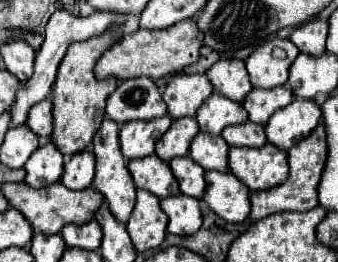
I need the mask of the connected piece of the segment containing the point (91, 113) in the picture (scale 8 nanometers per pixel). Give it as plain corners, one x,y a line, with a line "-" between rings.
119,24
119,28
111,28
111,32
103,32
103,36
99,36
99,38
95,36
95,40
75,42
67,50
67,56
63,58
63,62
59,66
57,80
51,90
51,94
53,94
53,124
55,124
51,140
59,146
59,150
65,156
83,152
91,144
95,132
99,130
99,124
105,118
105,100
117,88
119,78
109,76
109,78
99,80
95,76
95,64
103,56
103,52
109,50
119,38
121,38
121,24

